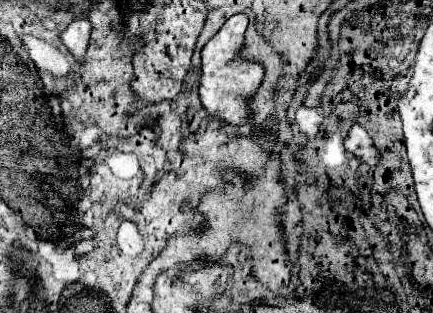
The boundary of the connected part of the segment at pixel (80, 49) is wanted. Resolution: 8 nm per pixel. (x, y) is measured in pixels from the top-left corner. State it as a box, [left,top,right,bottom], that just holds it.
[60,19,92,63]

